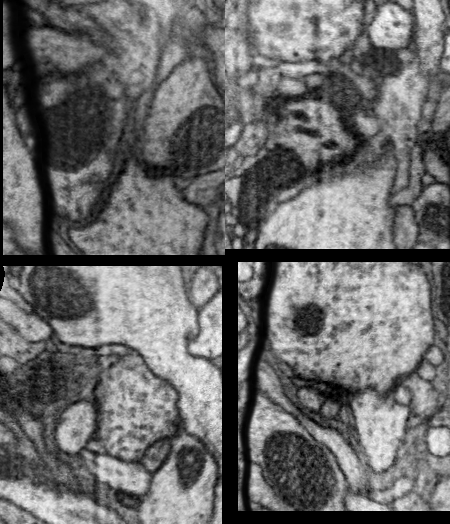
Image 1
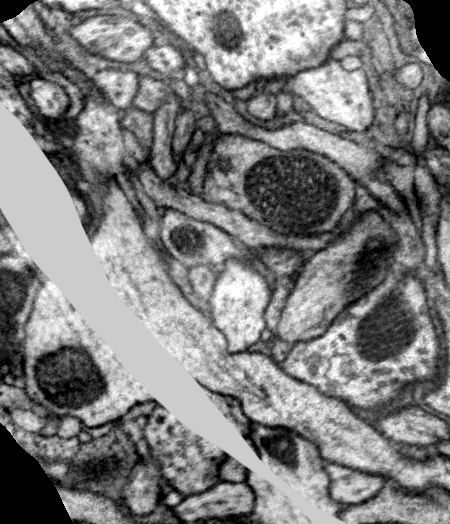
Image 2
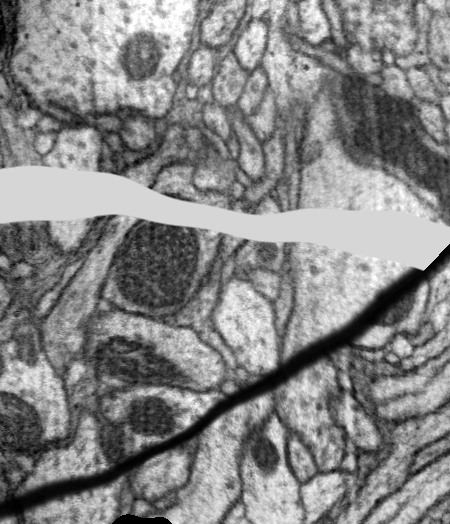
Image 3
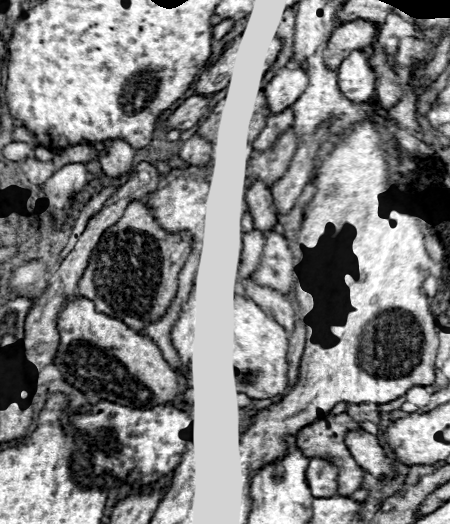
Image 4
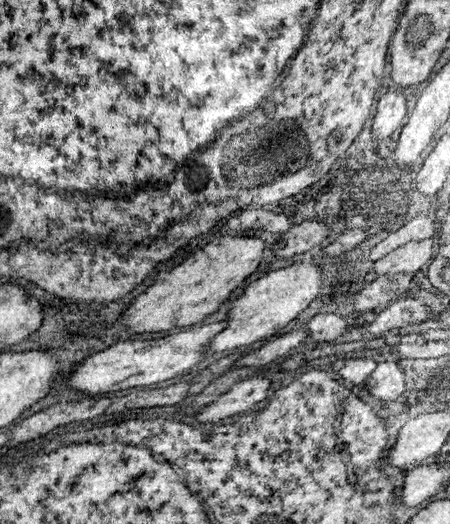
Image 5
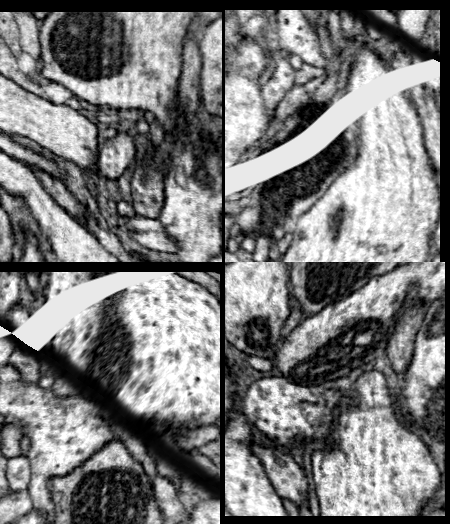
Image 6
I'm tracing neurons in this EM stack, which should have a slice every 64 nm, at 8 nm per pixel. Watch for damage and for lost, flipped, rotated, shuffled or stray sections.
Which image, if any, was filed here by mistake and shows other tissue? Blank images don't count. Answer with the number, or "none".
5

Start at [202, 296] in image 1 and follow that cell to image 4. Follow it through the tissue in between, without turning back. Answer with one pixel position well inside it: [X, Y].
[278, 306]

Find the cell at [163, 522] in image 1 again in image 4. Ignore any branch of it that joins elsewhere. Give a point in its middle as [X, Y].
[282, 501]

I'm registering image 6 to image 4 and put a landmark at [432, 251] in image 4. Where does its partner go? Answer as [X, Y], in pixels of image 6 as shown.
[305, 211]

